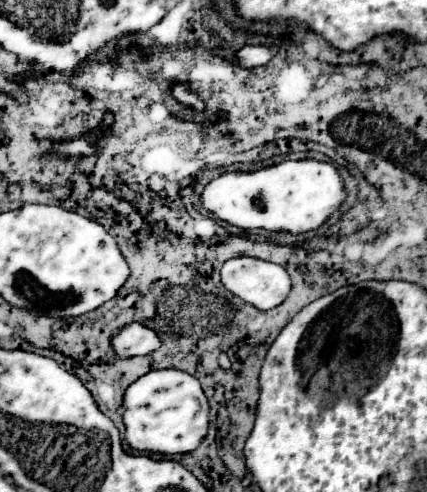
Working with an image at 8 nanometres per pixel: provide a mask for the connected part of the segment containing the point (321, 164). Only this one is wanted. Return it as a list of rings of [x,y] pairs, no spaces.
[[[286,159],[258,171],[232,171],[212,179],[202,195],[202,207],[218,219],[242,229],[286,231],[292,235],[316,231],[348,197],[340,171],[328,161]]]

